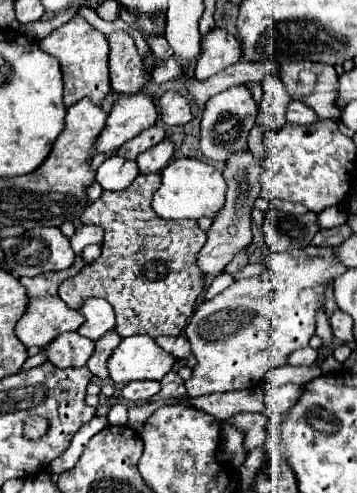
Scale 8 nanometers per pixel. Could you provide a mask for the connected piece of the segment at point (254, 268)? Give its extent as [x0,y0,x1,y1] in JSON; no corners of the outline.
[232,264,265,280]

